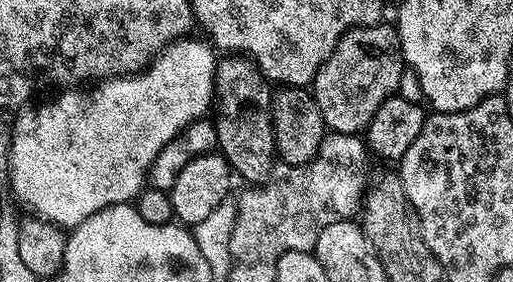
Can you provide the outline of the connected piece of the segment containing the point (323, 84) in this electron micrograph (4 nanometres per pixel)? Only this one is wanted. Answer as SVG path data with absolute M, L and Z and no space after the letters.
M387 25L355 26L351 30L346 30L341 36L341 40L337 40L329 60L325 60L325 64L321 64L313 83L313 93L317 108L323 117L324 127L328 131L354 135L366 131L377 108L381 108L381 104L385 104L385 100L398 91L405 63L399 43L398 29L394 25Z

